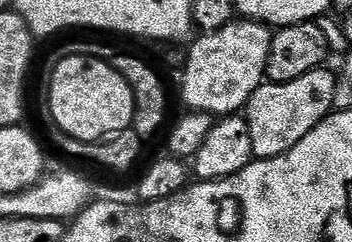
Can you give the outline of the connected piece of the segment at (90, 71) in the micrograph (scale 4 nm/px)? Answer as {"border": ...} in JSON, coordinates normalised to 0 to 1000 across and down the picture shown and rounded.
{"border":[[[188,231],[153,281],[153,302],[142,314],[142,479],[153,492],[148,504],[153,529],[182,537],[182,554],[193,554],[219,579],[290,579],[301,562],[324,562],[335,545],[355,545],[381,508],[381,409],[375,405],[375,372],[364,355],[364,339],[352,339],[352,322],[341,306],[330,306],[321,260],[276,248],[267,231]]]}

